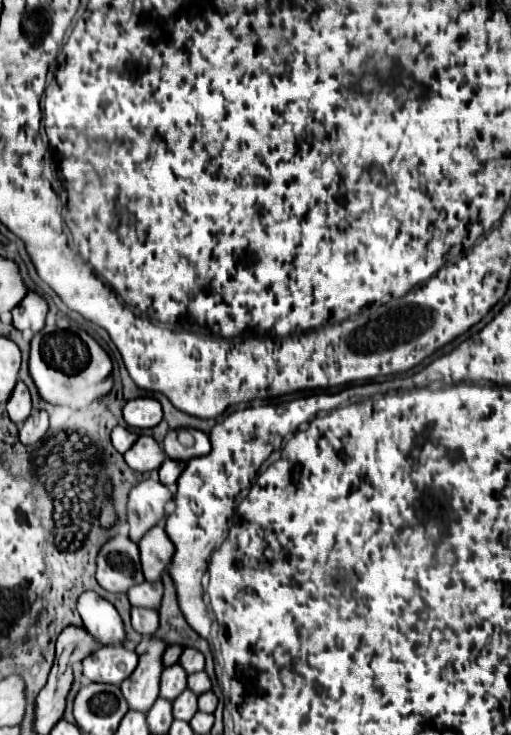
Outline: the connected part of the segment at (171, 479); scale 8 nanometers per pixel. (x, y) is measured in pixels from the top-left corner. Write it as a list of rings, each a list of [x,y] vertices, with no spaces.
[[[166,459],[166,461],[162,463],[162,467],[160,467],[160,481],[162,481],[164,485],[176,483],[176,481],[178,481],[178,477],[182,475],[184,467],[186,467],[186,463],[182,463],[182,461]]]

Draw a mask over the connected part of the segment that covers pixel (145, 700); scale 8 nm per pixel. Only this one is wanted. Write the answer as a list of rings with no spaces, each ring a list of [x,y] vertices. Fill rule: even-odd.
[[[144,637],[136,653],[140,655],[138,667],[134,673],[120,685],[122,695],[128,701],[128,707],[140,713],[148,713],[154,701],[158,699],[160,689],[160,673],[162,673],[162,653],[166,645],[162,641],[154,641],[154,637]]]

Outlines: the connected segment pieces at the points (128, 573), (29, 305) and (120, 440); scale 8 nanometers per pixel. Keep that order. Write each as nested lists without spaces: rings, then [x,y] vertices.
[[[126,535],[108,539],[96,557],[96,579],[112,593],[126,593],[130,585],[142,583],[144,575],[140,569],[138,545]]]
[[[28,291],[28,295],[26,295],[26,297],[20,301],[20,305],[14,307],[14,311],[12,311],[14,327],[16,327],[18,331],[32,329],[34,333],[38,333],[38,331],[44,327],[46,313],[48,313],[46,301],[44,301],[38,293]]]
[[[118,425],[112,431],[112,445],[118,449],[118,453],[126,453],[134,445],[136,439],[138,439],[138,435],[134,431],[126,429],[126,427],[120,427]]]

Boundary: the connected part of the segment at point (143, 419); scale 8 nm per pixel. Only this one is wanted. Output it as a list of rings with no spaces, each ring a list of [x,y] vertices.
[[[138,397],[124,405],[122,415],[130,427],[148,429],[148,427],[156,427],[162,421],[162,407],[152,397]]]

